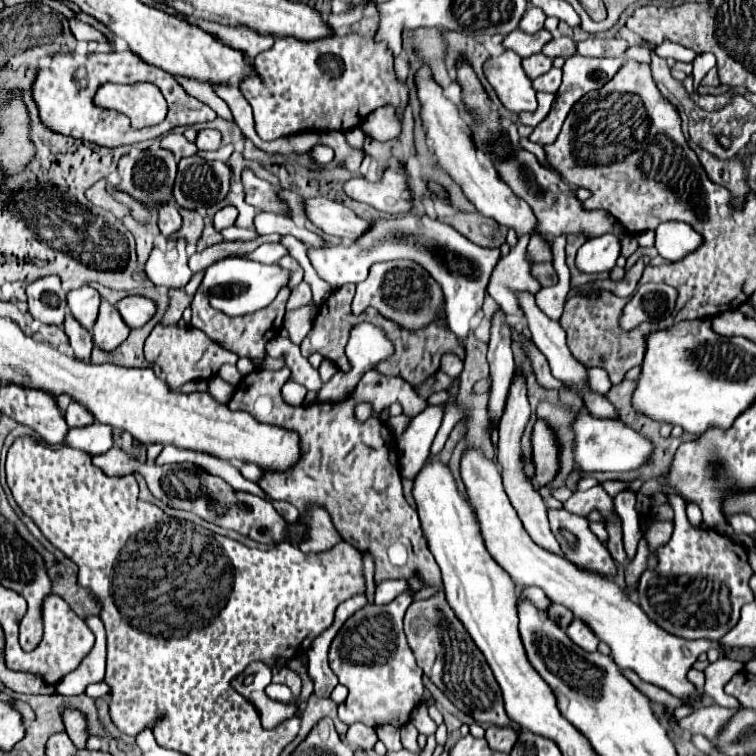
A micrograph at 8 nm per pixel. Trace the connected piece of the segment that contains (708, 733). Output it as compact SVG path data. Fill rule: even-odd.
M722 706L698 708L690 716L678 720L680 728L686 734L704 734L708 740L716 740L718 730L736 714L736 710L726 710Z

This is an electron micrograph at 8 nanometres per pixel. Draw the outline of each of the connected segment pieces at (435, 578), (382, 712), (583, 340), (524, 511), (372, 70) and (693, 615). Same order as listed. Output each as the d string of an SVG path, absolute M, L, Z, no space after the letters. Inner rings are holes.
M286 366L278 372L254 370L240 380L228 402L230 410L246 410L260 422L284 426L300 434L302 462L284 474L264 472L258 486L272 500L286 500L294 506L298 506L298 496L312 496L312 504L328 510L342 540L374 558L374 584L390 578L410 580L416 576L422 578L422 584L426 586L440 586L440 570L422 536L418 512L402 496L400 456L394 434L388 432L388 426L382 424L378 414L370 414L364 422L354 418L354 406L358 402L370 402L372 406L384 408L397 402L402 406L403 414L415 417L426 408L426 400L420 398L406 380L368 370L354 388L354 398L342 402L316 402L306 408L304 405L291 406L280 396L280 388L288 378L290 370ZM394 540L400 540L408 548L408 562L404 566L392 566L386 558L386 550Z
M400 594L388 606L366 604L350 616L350 620L346 620L332 640L330 668L338 676L340 684L350 690L348 698L338 706L338 718L344 724L392 724L400 728L410 720L412 710L422 702L422 670L418 668L414 652L410 650L402 630L402 618L410 602L410 594Z
M598 290L602 298L586 298L574 296L564 304L564 314L560 318L560 326L566 330L568 348L584 366L600 366L608 372L612 384L622 382L624 372L640 366L644 358L644 336L652 332L648 326L636 326L634 330L622 330L618 326L618 316L624 308L626 298L614 296L610 290Z
M516 376L514 378L514 384L510 388L510 394L508 394L508 402L506 402L506 410L504 410L504 416L502 416L502 422L500 422L500 440L498 440L498 458L496 462L500 464L500 472L502 472L502 480L504 480L504 488L506 488L506 494L512 502L512 506L516 508L524 528L528 530L528 534L532 536L532 540L542 546L544 550L548 552L554 552L554 554L562 554L562 548L558 546L550 526L548 526L548 516L546 516L546 504L544 504L544 498L542 494L534 488L532 480L526 476L526 470L524 470L524 460L522 460L522 444L520 444L520 438L522 438L522 432L524 428L528 426L528 420L530 420L530 404L526 400L526 382L524 378Z
M334 36L316 42L300 42L296 38L276 38L274 46L258 58L254 58L254 68L258 76L246 78L240 84L244 98L252 106L256 134L262 140L276 140L282 136L292 136L298 132L312 130L350 130L376 108L384 104L392 104L398 108L398 116L402 114L408 102L408 88L396 80L394 74L394 58L384 42L374 42L372 36Z
M668 494L668 502L676 512L674 532L670 542L656 550L658 566L640 578L638 604L650 620L674 636L718 642L738 624L740 608L754 600L748 586L754 574L748 564L748 548L716 530L694 528L684 516L684 498L680 494Z

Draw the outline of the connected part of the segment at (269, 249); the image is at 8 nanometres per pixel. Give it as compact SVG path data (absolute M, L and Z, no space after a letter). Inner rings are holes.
M264 242L262 246L258 246L250 254L250 260L258 260L258 262L264 262L264 264L276 264L280 260L280 256L284 256L284 254L286 254L286 248L282 244Z

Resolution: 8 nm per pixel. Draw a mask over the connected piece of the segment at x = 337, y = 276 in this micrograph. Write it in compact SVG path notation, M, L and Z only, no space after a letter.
M406 214L394 220L378 220L354 244L314 248L314 250L308 250L308 256L318 276L326 280L334 290L348 282L354 282L354 284L362 282L368 276L368 268L376 262L398 260L398 258L408 258L408 260L418 262L442 286L442 292L446 298L446 326L456 334L458 344L462 348L466 346L470 322L476 310L480 310L482 306L488 278L500 260L500 254L496 248L482 248L470 242L468 238L464 238L452 226L440 220L432 220L428 216L414 216L414 214Z

